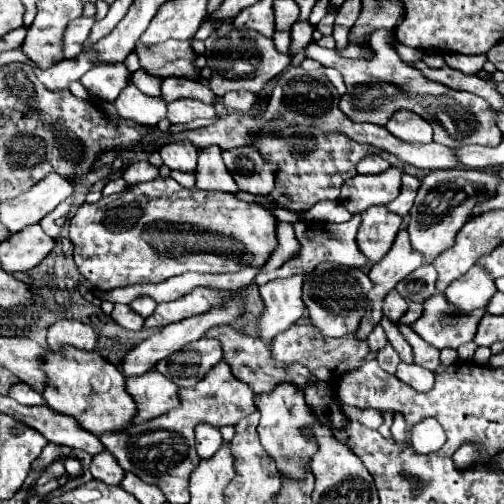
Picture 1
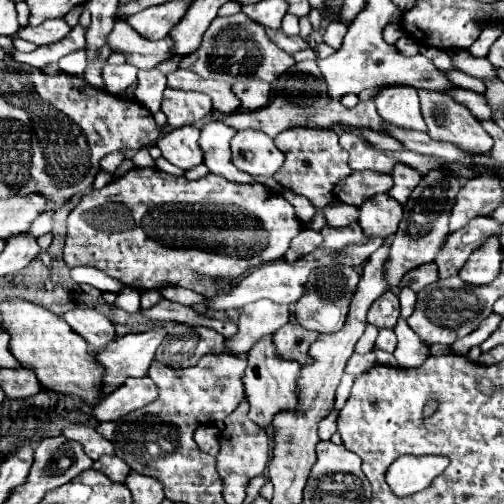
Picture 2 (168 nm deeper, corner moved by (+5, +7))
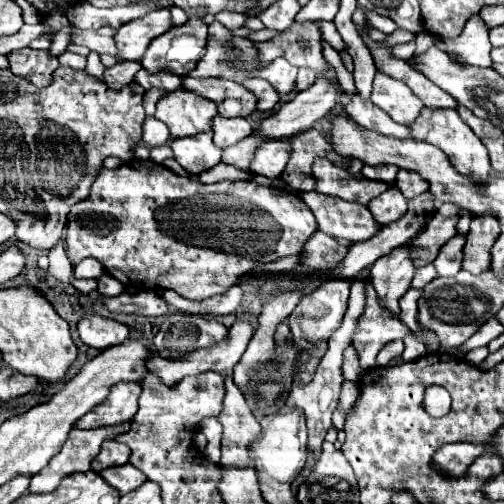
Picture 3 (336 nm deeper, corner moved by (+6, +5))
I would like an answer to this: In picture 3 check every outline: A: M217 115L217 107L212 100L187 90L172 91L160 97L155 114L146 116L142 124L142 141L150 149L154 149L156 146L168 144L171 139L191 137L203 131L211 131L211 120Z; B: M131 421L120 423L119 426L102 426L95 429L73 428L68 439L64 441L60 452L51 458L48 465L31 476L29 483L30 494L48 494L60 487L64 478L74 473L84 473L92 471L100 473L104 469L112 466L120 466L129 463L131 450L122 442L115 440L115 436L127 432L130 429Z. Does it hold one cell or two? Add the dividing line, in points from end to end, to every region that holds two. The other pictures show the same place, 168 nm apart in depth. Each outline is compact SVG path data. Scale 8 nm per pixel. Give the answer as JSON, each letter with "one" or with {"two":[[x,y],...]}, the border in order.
{"A":{"two":[[153,116],[168,128],[171,138]]},"B":{"two":[[114,439],[107,438],[100,445],[99,451],[90,462],[91,468]]}}

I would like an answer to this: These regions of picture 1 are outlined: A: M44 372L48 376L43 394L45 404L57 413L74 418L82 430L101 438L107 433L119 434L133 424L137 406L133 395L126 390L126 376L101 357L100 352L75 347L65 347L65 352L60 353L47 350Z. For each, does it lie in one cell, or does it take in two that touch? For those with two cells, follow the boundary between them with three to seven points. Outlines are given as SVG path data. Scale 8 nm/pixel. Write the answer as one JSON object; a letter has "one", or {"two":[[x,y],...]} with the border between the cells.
{"A":"one"}

